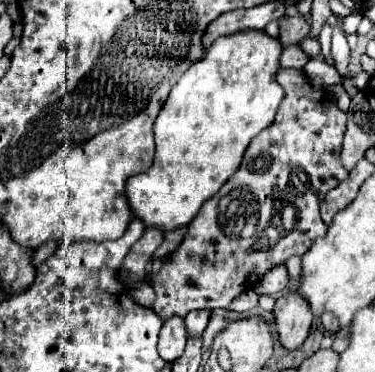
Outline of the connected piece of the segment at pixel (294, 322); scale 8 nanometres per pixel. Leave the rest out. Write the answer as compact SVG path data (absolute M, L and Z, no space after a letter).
M288 291L276 301L274 317L278 323L280 343L286 349L298 349L304 343L314 319L314 315L310 315L310 305L302 295L298 295L298 291Z

